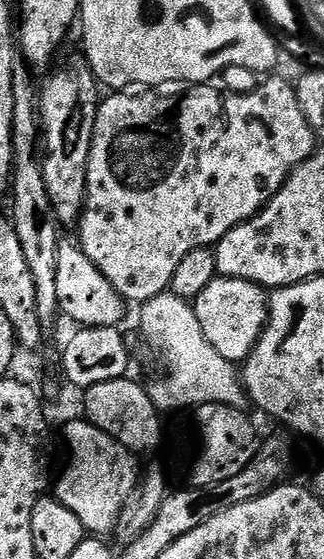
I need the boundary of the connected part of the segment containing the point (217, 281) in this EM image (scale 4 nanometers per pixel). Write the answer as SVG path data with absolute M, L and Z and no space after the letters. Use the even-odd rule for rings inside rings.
M216 277L193 300L197 320L201 320L201 332L205 332L205 340L225 356L225 360L242 364L247 361L252 348L257 344L261 332L267 323L267 307L269 294L266 289L249 280Z

